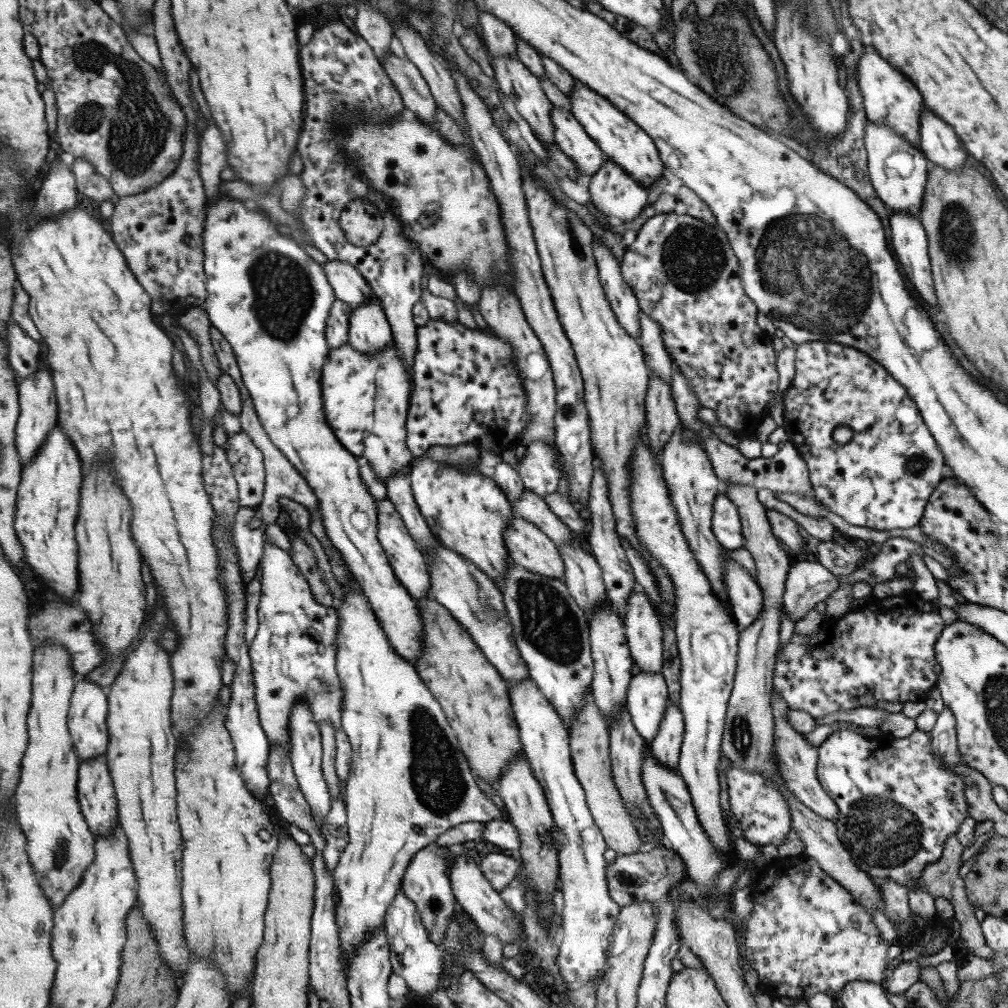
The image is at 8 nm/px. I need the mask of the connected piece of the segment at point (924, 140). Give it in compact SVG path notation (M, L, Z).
M924 105L919 114L920 148L927 160L945 170L962 168L966 164L967 152L953 129L925 109Z

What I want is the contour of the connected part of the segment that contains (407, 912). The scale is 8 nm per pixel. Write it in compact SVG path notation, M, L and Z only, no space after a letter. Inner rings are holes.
M399 891L392 906L389 907L385 926L390 942L390 959L394 972L405 980L408 990L421 996L433 994L438 990L444 950L429 940L425 927L421 924L417 910L415 910L415 905L405 892Z

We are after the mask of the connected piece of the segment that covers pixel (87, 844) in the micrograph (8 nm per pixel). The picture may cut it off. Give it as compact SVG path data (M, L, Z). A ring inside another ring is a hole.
M42 644L37 646L34 655L33 702L28 716L29 744L25 753L21 780L18 784L15 803L20 827L28 837L28 855L31 857L40 884L44 887L55 910L66 903L68 896L80 886L85 873L96 859L97 836L89 826L81 809L79 795L80 757L76 751L73 735L68 727L69 711L76 690L79 674L73 669L73 659L64 644Z

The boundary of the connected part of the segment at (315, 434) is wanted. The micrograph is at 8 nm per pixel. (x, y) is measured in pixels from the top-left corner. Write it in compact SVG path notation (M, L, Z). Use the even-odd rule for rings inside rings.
M223 195L209 202L208 219L204 232L205 270L208 276L208 299L203 307L210 316L212 326L221 332L231 344L242 380L254 398L259 418L285 456L305 477L317 495L322 511L326 534L335 549L349 565L350 572L365 590L365 597L373 605L388 639L396 651L413 665L421 654L424 624L420 609L397 578L388 554L377 538L378 501L371 496L363 476L359 472L359 459L341 444L335 429L328 423L324 409L323 376L324 366L332 354L328 344L328 318L333 303L338 299L328 279L324 265L313 260L305 248L280 232L267 215L252 209L249 202Z

